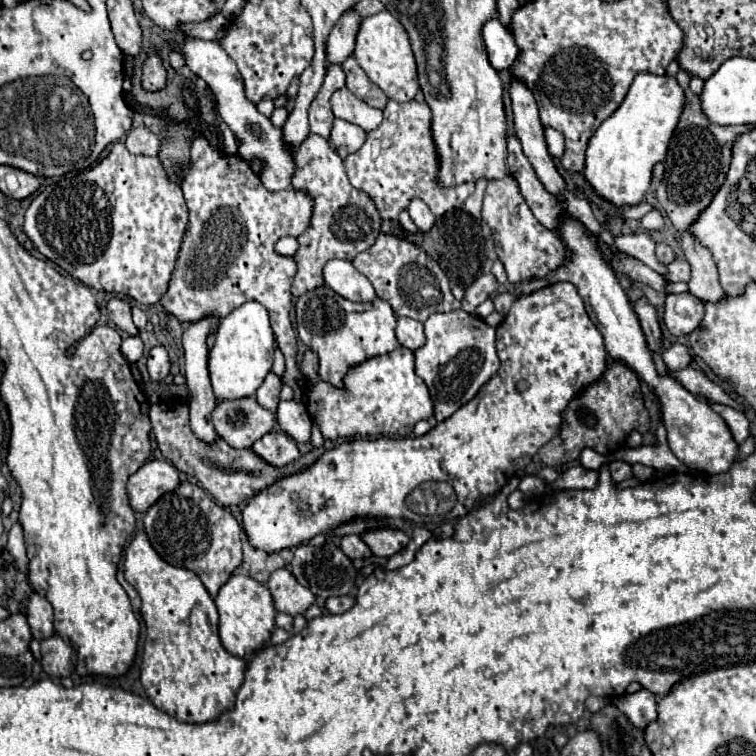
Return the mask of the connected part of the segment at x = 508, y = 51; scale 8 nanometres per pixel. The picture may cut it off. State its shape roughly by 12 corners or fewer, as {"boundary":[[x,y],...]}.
{"boundary":[[498,19],[484,23],[484,43],[494,69],[518,57],[514,35]]}

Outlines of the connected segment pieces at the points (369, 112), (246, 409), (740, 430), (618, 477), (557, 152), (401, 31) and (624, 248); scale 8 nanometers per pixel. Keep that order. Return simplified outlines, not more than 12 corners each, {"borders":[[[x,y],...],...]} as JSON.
{"borders":[[[346,87],[330,99],[334,117],[372,131],[382,111],[368,107]],[[254,397],[222,401],[216,433],[234,449],[252,447],[276,425]],[[710,403],[710,407],[728,423],[738,445],[748,439],[750,429],[744,413]],[[612,461],[612,479],[622,483],[632,477],[632,465],[626,461]],[[546,129],[546,143],[552,157],[564,155],[564,137],[556,129]],[[390,11],[360,23],[354,59],[388,99],[420,85],[408,33]],[[646,233],[618,235],[616,247],[660,275],[668,267],[656,259],[656,243]]]}

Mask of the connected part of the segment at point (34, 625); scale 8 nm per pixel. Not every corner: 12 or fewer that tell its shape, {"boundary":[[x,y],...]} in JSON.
{"boundary":[[38,593],[28,601],[32,637],[54,635],[52,605]]}

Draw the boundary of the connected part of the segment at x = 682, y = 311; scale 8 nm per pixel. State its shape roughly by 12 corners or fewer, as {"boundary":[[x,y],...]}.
{"boundary":[[668,295],[664,325],[670,335],[700,327],[704,303]]}

